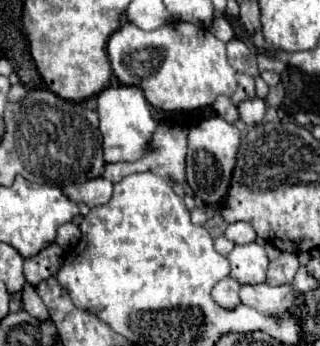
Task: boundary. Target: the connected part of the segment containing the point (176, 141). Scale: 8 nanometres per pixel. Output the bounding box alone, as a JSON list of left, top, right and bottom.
[103,124,187,182]

